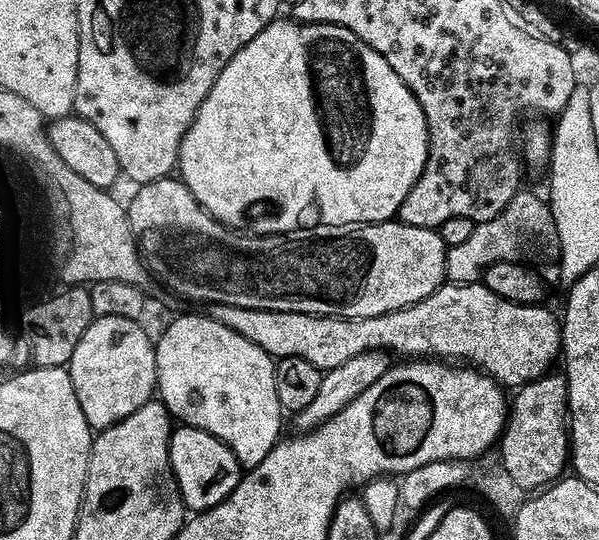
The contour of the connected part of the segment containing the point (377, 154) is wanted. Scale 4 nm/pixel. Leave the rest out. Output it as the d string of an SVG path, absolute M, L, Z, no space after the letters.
M277 18L254 34L254 38L226 62L214 86L210 86L210 94L206 94L180 143L178 176L214 219L254 236L269 236L275 232L293 232L301 227L305 223L304 215L311 208L316 211L315 219L322 224L380 224L383 220L393 219L400 211L402 198L406 198L414 182L418 182L427 157L428 127L422 106L418 106L418 98L414 98L406 82L394 74L390 62L386 62L378 50L366 46L362 38L337 24L301 24L291 18Z

